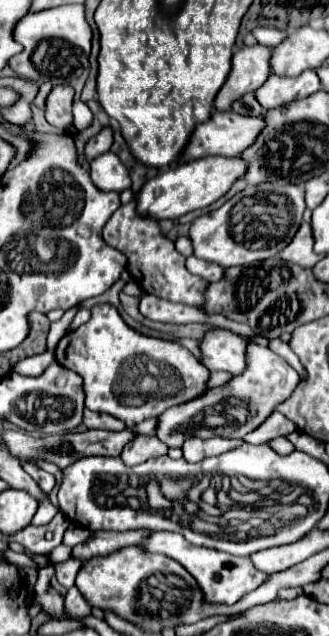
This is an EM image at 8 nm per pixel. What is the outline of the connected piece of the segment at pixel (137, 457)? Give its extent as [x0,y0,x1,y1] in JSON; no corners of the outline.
[121,436,167,466]

